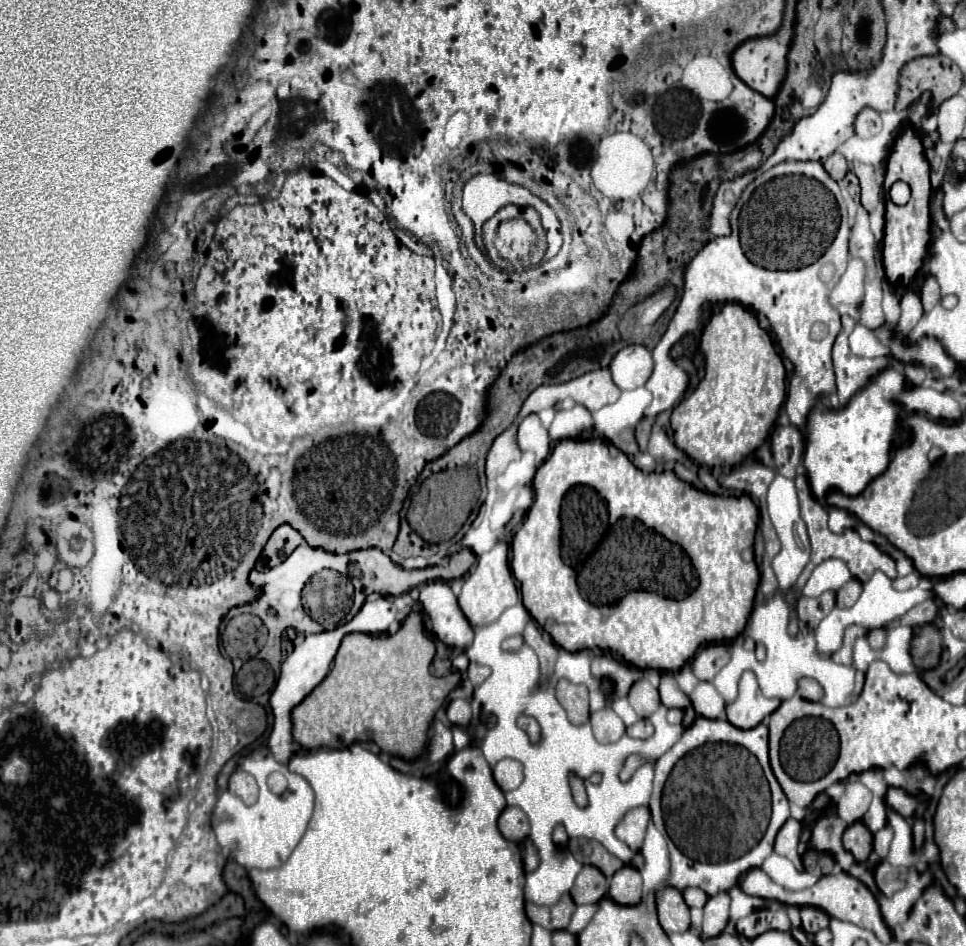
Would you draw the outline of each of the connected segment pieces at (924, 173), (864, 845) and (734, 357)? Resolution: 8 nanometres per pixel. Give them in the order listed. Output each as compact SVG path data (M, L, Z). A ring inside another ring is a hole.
M903 127L899 137L893 143L887 173L885 173L885 189L889 189L895 181L905 181L911 187L911 199L907 205L899 207L891 199L887 199L887 215L885 215L885 239L883 239L883 265L887 279L891 283L909 283L915 273L921 269L927 247L931 239L930 202L932 186L930 181L931 169L925 157L925 147L917 129Z
M853 823L843 833L843 845L849 853L853 853L855 861L865 861L873 849L873 833L863 823Z
M727 303L719 313L710 313L704 324L696 352L703 357L705 375L697 389L673 409L671 429L679 449L683 449L695 463L713 469L719 465L735 465L763 445L769 429L777 419L779 407L785 401L787 387L785 367L775 351L773 339L747 307L739 303Z

